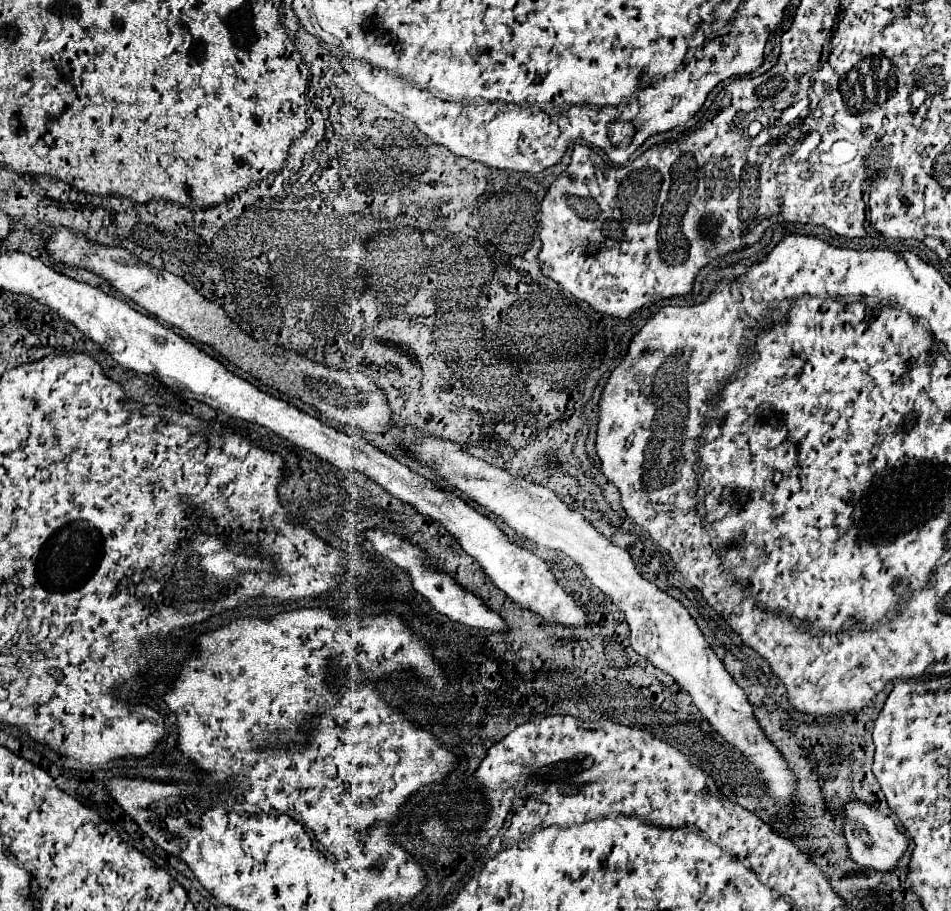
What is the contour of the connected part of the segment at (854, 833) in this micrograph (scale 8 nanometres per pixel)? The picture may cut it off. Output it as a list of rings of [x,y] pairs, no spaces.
[[[850,801],[846,805],[846,821],[844,821],[844,837],[848,841],[850,847],[850,855],[852,859],[868,869],[886,873],[896,869],[900,857],[904,855],[906,847],[908,847],[908,839],[896,829],[894,821],[880,815],[878,811],[874,811],[872,805],[862,803],[862,801]]]

